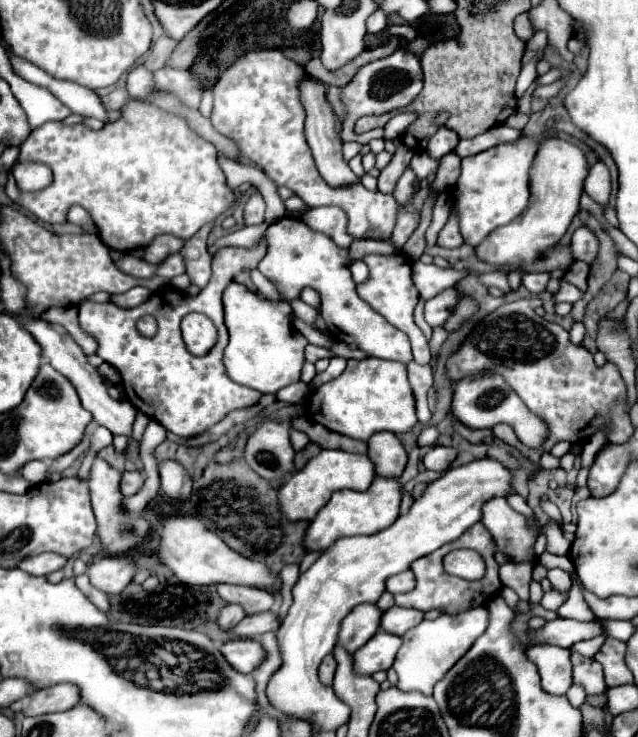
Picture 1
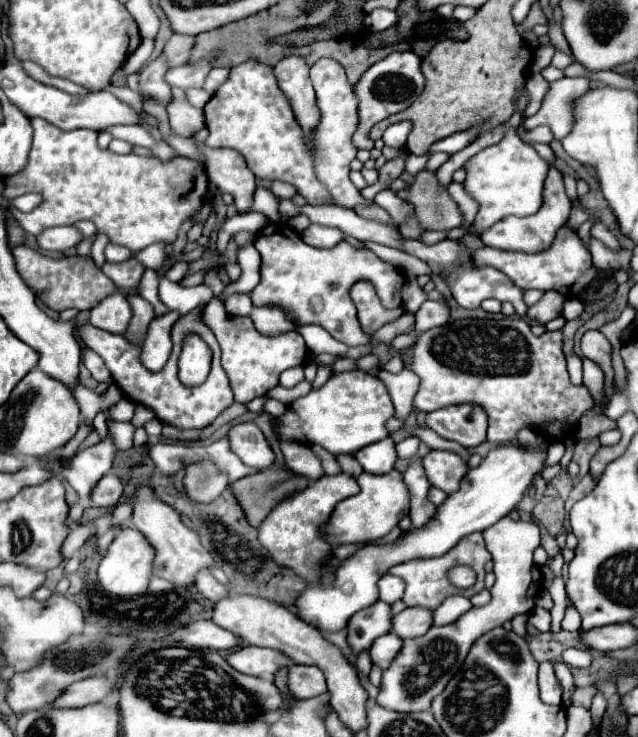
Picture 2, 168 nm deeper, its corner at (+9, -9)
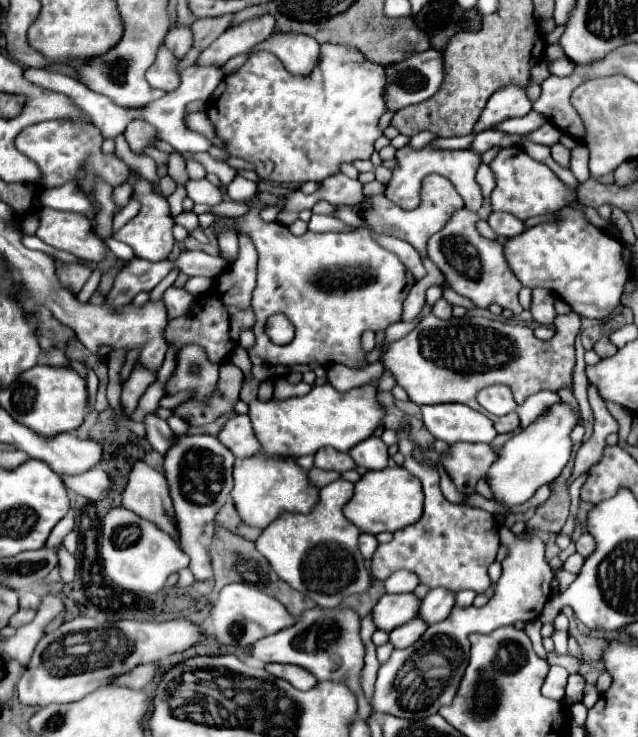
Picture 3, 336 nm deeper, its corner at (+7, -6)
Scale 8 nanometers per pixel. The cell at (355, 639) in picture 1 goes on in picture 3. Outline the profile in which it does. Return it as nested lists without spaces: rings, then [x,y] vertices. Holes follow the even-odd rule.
[[[385,594],[373,608],[375,626],[391,632],[419,614],[421,600],[415,594]]]

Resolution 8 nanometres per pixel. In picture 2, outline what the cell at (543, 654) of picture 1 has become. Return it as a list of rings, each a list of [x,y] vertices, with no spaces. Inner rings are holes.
[[[539,663],[539,689],[541,689],[541,701],[543,703],[547,703],[547,705],[561,705],[563,687],[555,679],[551,663]]]

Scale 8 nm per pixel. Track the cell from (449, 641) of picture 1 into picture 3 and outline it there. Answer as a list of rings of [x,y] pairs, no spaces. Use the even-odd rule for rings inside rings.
[[[501,526],[499,530],[501,544],[509,548],[509,556],[501,562],[503,564],[503,574],[499,582],[495,584],[495,594],[491,600],[481,606],[465,606],[459,608],[455,606],[443,622],[431,624],[423,638],[419,642],[411,644],[409,648],[403,650],[393,650],[391,658],[379,668],[377,682],[375,682],[375,692],[371,698],[371,706],[377,714],[391,714],[397,718],[409,718],[409,720],[423,720],[427,716],[433,716],[439,712],[441,706],[447,706],[453,702],[461,678],[465,674],[467,662],[469,662],[469,640],[467,636],[473,632],[479,634],[491,634],[493,630],[501,626],[511,626],[519,620],[523,622],[533,622],[541,616],[541,610],[545,602],[551,596],[551,580],[553,580],[553,570],[549,562],[545,560],[545,546],[537,536],[531,536],[531,540],[521,540],[517,538],[507,526]],[[439,652],[457,652],[457,660],[451,656],[451,668],[447,666],[435,666],[435,662],[441,658],[447,664],[445,656],[435,658],[433,654]]]

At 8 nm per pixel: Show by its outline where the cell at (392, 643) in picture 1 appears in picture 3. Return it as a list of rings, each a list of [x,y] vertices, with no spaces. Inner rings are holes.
[[[413,618],[413,620],[409,620],[407,624],[403,624],[403,626],[395,628],[395,630],[391,630],[389,640],[393,642],[395,648],[407,648],[407,646],[411,646],[413,642],[417,642],[417,640],[423,636],[425,630],[427,630],[427,622],[421,620],[421,618]]]

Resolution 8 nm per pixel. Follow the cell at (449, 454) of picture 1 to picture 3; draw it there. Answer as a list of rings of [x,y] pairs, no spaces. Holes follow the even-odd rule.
[[[459,442],[441,456],[441,464],[463,494],[473,494],[479,480],[489,482],[489,466],[497,460],[497,452],[489,444]]]

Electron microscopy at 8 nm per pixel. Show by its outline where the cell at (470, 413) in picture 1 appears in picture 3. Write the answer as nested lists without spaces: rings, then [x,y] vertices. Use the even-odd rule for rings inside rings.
[[[429,404],[421,406],[423,424],[425,428],[437,438],[447,444],[455,442],[491,442],[497,432],[491,426],[491,420],[471,410],[463,404]]]

